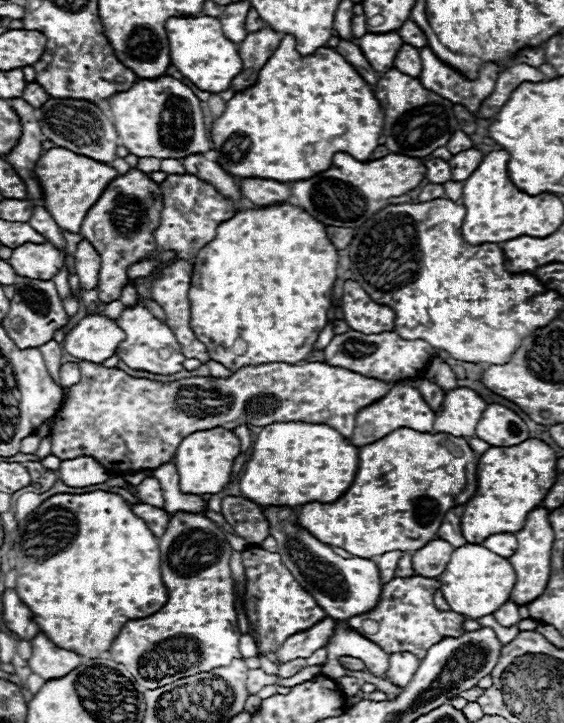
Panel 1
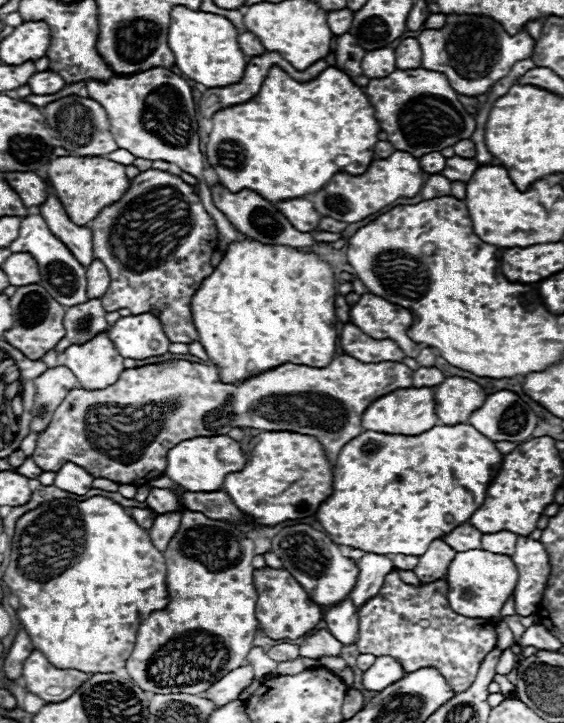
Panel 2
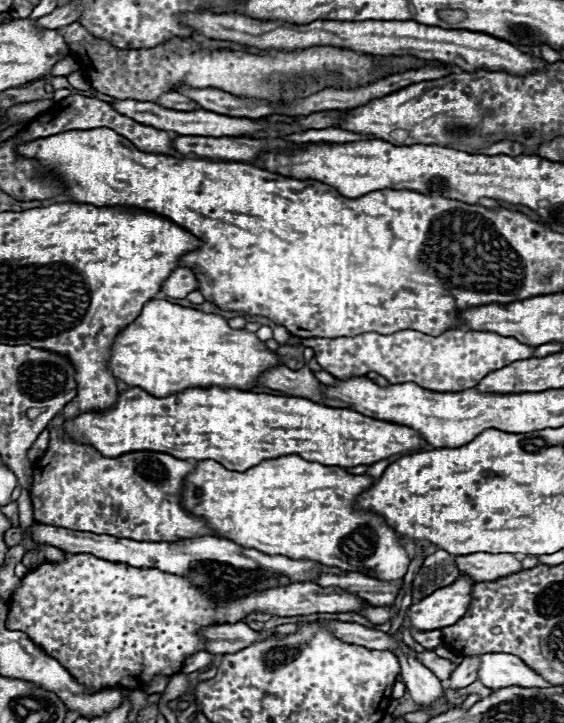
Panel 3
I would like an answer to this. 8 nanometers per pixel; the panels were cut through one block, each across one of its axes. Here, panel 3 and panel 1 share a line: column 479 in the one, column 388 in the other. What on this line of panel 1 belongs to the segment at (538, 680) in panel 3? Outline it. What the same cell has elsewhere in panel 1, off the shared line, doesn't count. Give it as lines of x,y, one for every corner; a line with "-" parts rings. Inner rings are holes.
410,652
392,654
390,668
388,668
388,680
398,686
406,686
412,680
414,672
418,670
418,664
420,664
420,660

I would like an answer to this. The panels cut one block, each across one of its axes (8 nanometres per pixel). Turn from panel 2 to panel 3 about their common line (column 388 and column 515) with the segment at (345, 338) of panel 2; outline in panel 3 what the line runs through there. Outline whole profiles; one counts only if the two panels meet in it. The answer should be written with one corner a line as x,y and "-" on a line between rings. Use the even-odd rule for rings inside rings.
400,330
388,336
364,332
344,338
306,338
304,346
314,348
318,364
334,378
360,378
368,372
384,376
390,384
416,382
434,392
462,392
474,388
486,374
516,360
532,358
534,348
494,332
450,330
442,336
428,336
418,330

